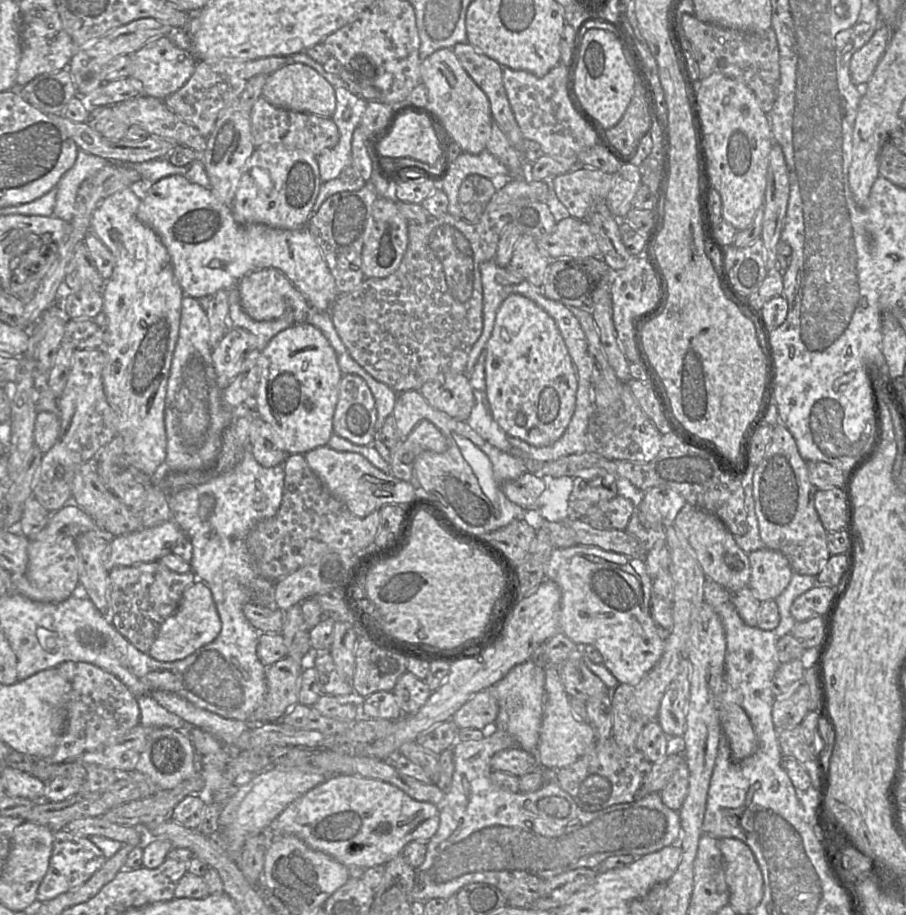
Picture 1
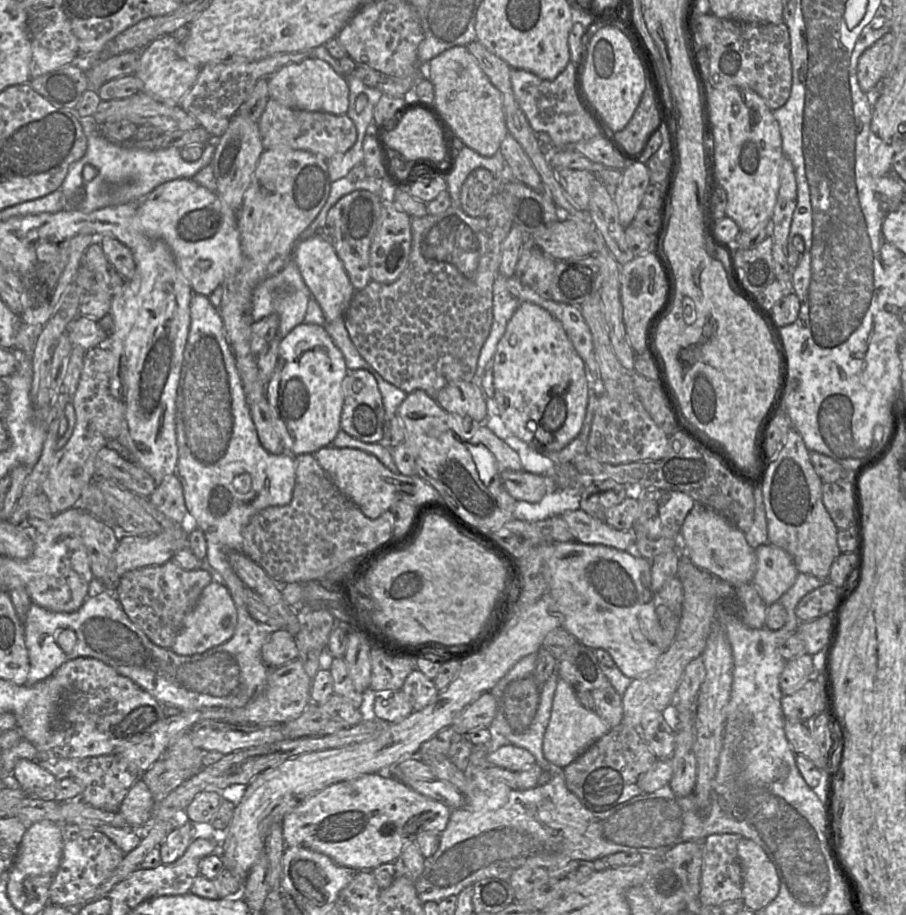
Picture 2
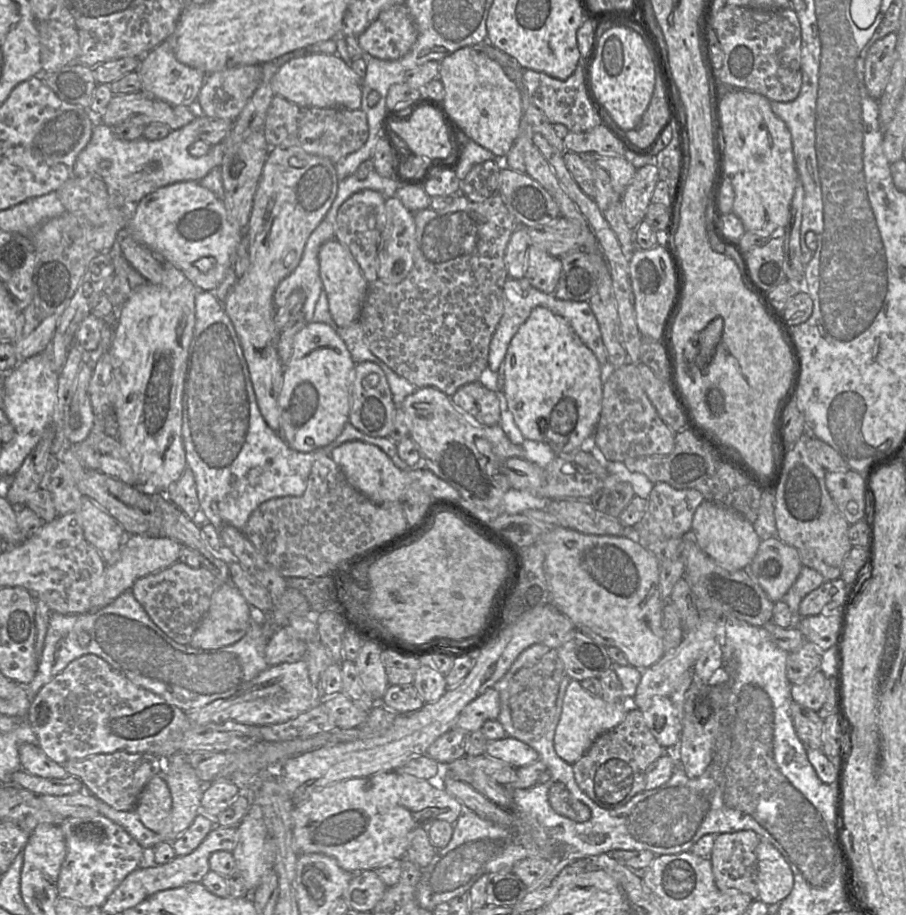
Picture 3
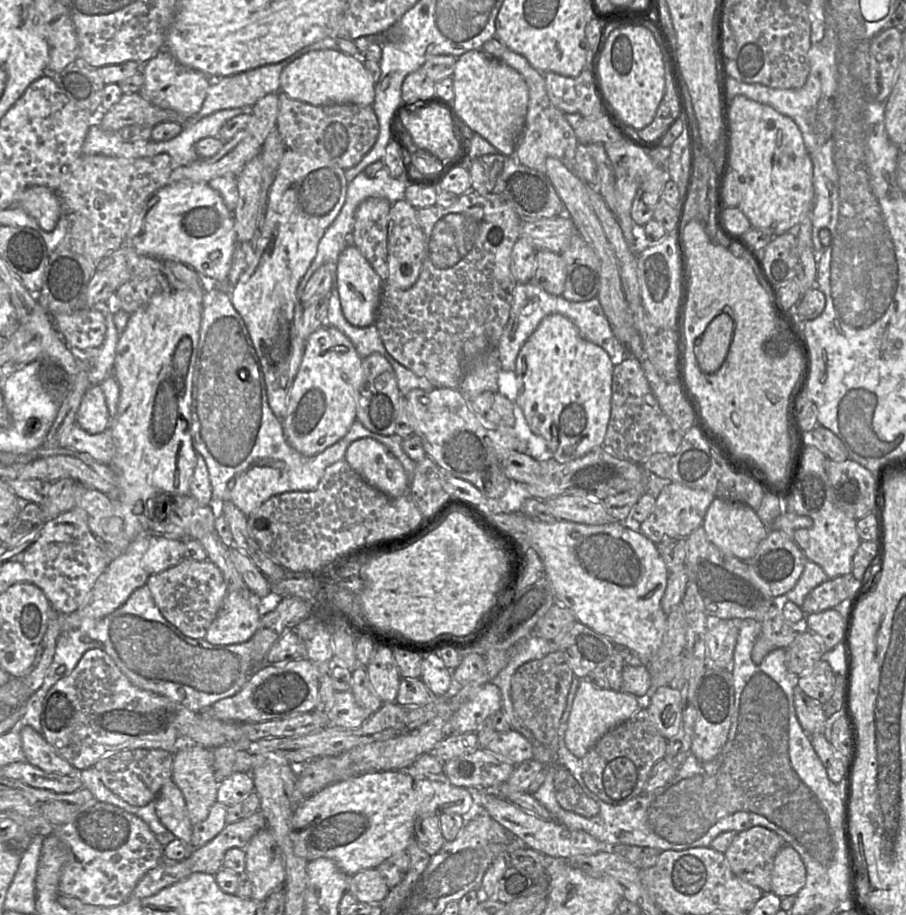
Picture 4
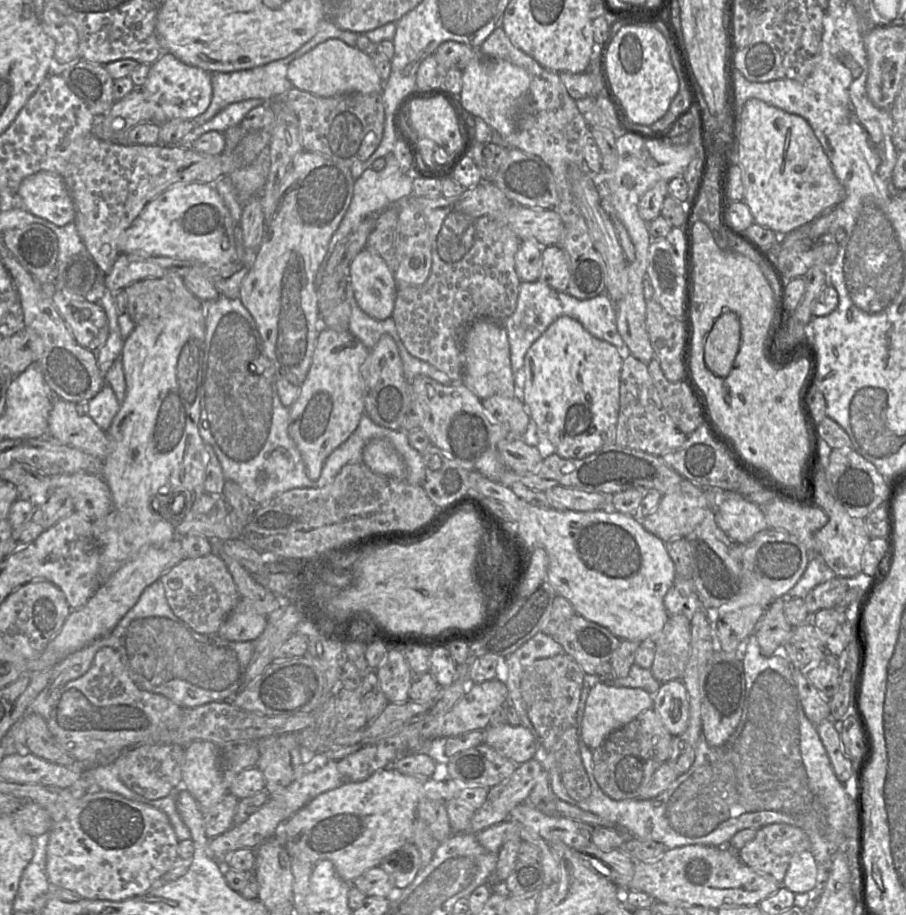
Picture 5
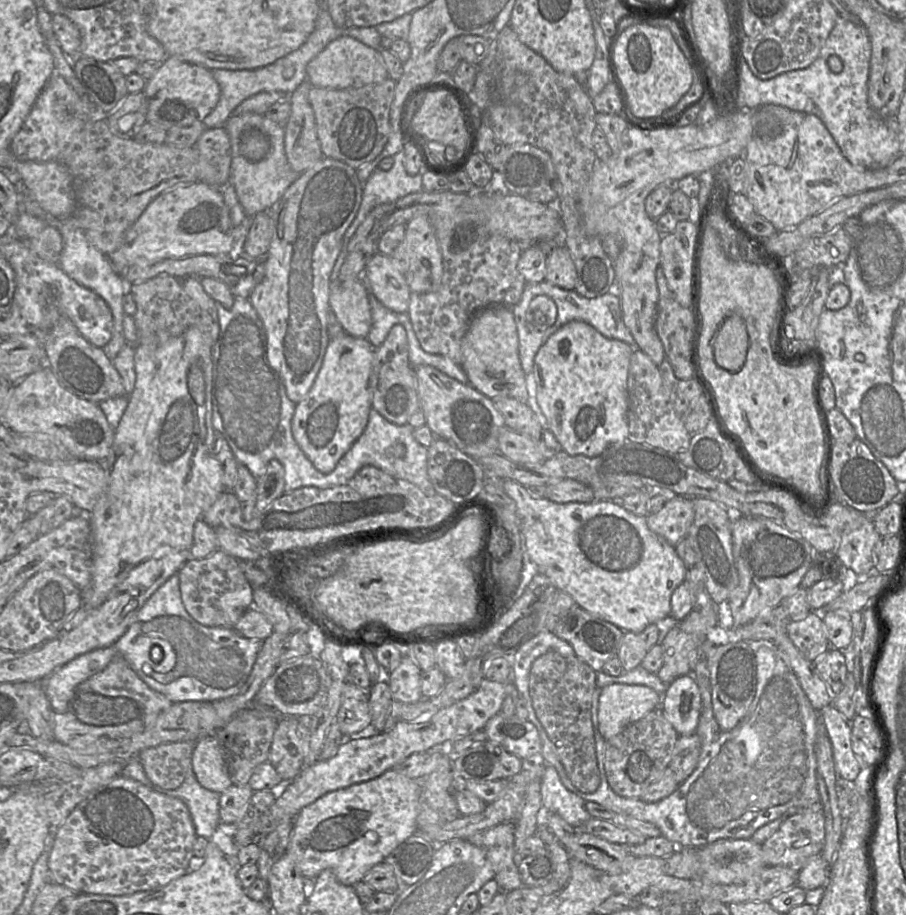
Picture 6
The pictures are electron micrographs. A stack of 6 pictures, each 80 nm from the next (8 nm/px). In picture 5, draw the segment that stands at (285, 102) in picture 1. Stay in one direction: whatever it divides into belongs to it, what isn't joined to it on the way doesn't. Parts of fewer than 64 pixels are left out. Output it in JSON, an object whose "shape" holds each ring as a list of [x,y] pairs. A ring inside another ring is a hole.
{"shape":[[[329,39],[293,60],[287,71],[292,88],[320,97],[362,93],[381,93],[384,83],[379,77],[370,54],[339,39]]]}

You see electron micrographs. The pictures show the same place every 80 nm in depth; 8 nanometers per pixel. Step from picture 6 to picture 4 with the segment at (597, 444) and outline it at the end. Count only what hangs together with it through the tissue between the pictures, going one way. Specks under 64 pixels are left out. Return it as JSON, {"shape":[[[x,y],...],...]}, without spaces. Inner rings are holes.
{"shape":[[[557,313],[543,318],[520,349],[514,369],[518,384],[515,404],[522,410],[531,431],[545,439],[552,458],[558,462],[574,460],[602,446],[611,415],[614,367],[603,348],[585,340],[566,316]]]}

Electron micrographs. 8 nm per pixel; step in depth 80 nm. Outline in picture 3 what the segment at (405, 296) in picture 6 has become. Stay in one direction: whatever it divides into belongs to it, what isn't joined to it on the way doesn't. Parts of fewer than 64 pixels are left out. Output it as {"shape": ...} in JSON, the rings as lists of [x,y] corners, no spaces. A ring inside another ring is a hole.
{"shape":[[[332,239],[323,244],[318,253],[319,274],[331,316],[336,326],[345,327],[358,322],[369,283],[347,248]]]}

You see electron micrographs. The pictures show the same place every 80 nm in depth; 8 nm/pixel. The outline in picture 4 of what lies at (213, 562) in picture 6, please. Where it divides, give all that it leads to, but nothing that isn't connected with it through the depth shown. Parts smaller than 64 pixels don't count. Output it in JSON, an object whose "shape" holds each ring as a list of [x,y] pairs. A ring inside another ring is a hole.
{"shape":[[[183,558],[176,565],[151,575],[146,586],[165,619],[193,639],[205,637],[228,592],[220,569],[209,559],[196,561]]]}

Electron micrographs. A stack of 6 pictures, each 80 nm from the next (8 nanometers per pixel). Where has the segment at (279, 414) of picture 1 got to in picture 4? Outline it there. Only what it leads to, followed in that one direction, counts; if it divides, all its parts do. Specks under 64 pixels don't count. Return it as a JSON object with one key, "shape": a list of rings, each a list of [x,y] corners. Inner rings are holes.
{"shape":[[[327,323],[306,339],[303,359],[293,381],[282,425],[288,443],[304,456],[314,456],[335,444],[356,420],[363,359],[353,343]]]}

